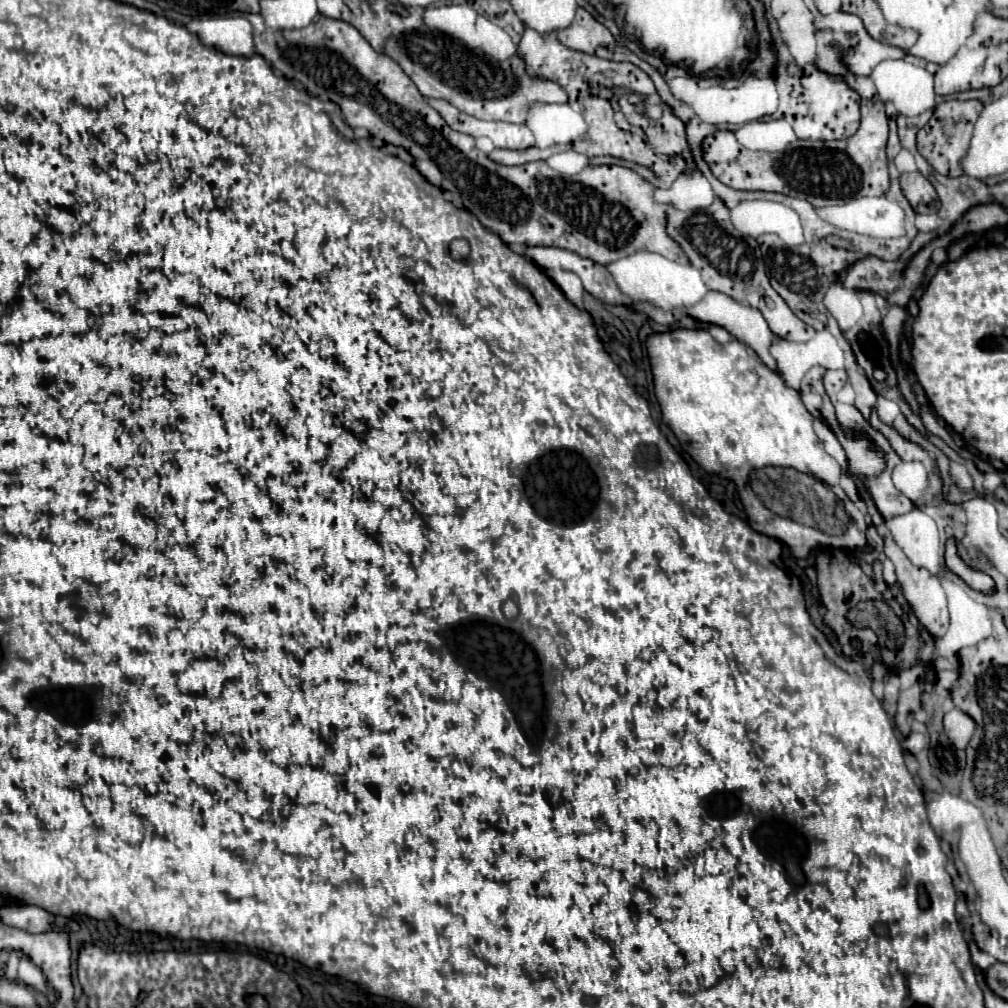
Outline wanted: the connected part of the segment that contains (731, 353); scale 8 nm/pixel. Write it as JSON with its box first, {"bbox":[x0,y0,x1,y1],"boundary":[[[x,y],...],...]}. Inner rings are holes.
{"bbox":[646,321,868,557],"boundary":[[[697,321],[701,328],[670,329],[646,337],[646,351],[654,375],[654,393],[662,409],[662,421],[674,431],[682,449],[708,473],[732,479],[744,503],[748,523],[758,533],[764,533],[784,543],[792,557],[806,557],[818,545],[868,549],[864,539],[866,523],[862,513],[846,499],[846,513],[856,521],[858,529],[853,539],[853,524],[842,535],[828,535],[818,529],[800,525],[780,517],[754,501],[754,491],[748,485],[752,469],[760,467],[794,467],[800,473],[816,475],[822,483],[838,487],[842,467],[830,457],[812,429],[812,417],[806,411],[800,393],[786,387],[782,377],[770,371],[750,348],[736,341],[729,333],[722,335],[720,326]]]}

